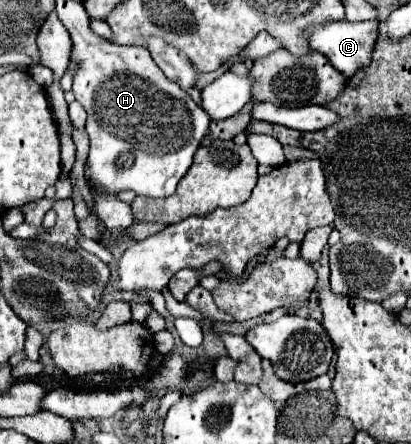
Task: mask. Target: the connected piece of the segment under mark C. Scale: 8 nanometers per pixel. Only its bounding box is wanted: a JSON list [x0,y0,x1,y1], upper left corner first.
[310,21,378,79]

